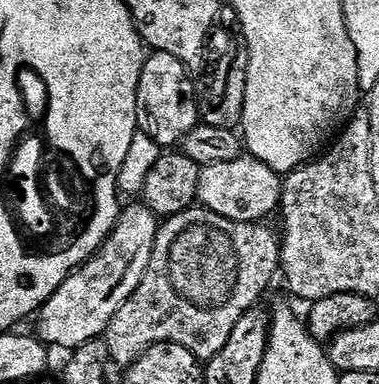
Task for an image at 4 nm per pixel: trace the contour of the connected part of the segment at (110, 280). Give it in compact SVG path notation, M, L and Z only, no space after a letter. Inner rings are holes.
M124 205L119 220L103 246L75 273L71 274L49 296L43 309L38 311L39 331L37 337L48 347L60 346L64 352L76 350L81 344L92 342L106 331L113 316L133 296L149 268L155 241L159 235L161 219L148 206Z

